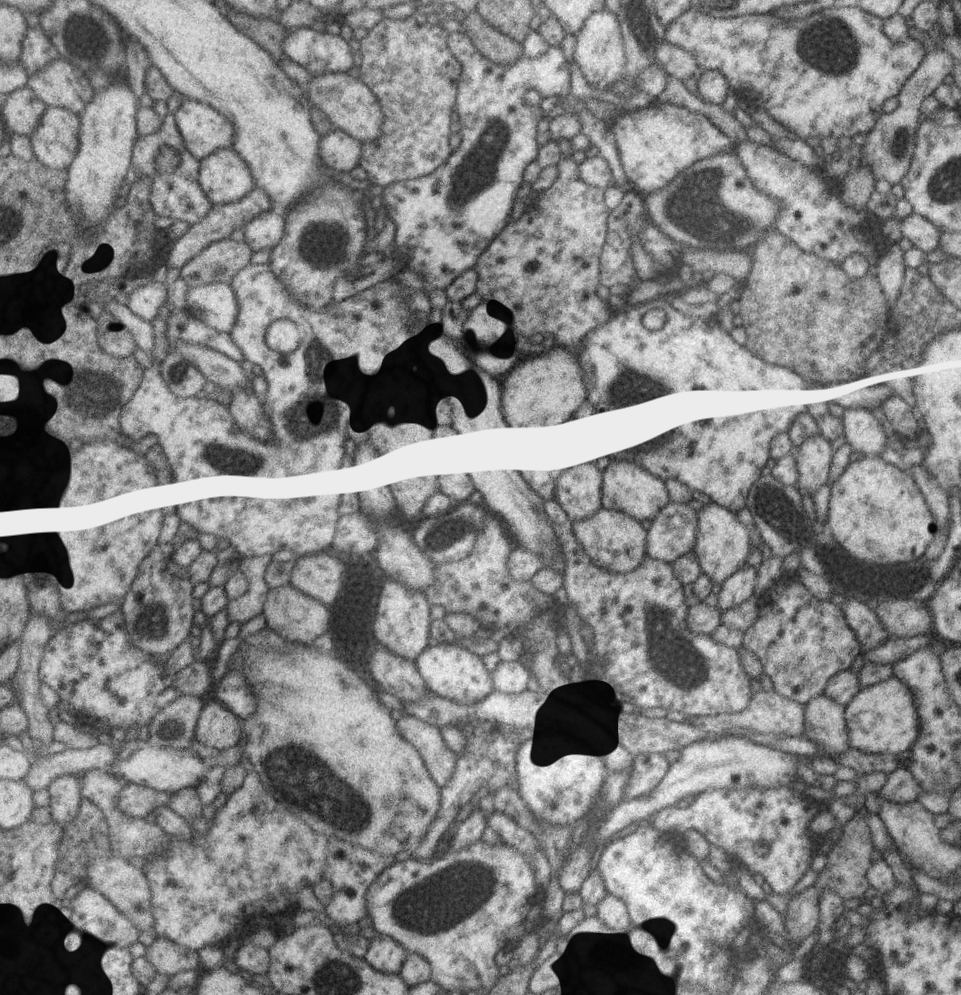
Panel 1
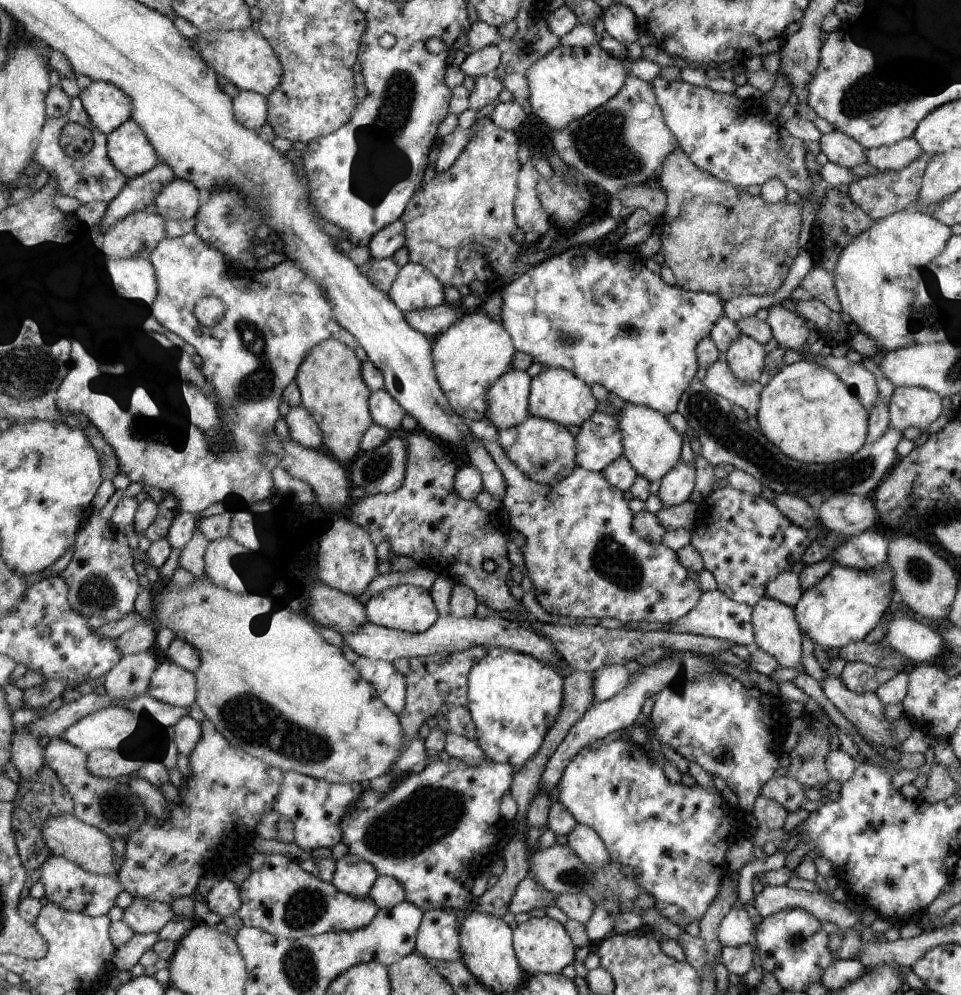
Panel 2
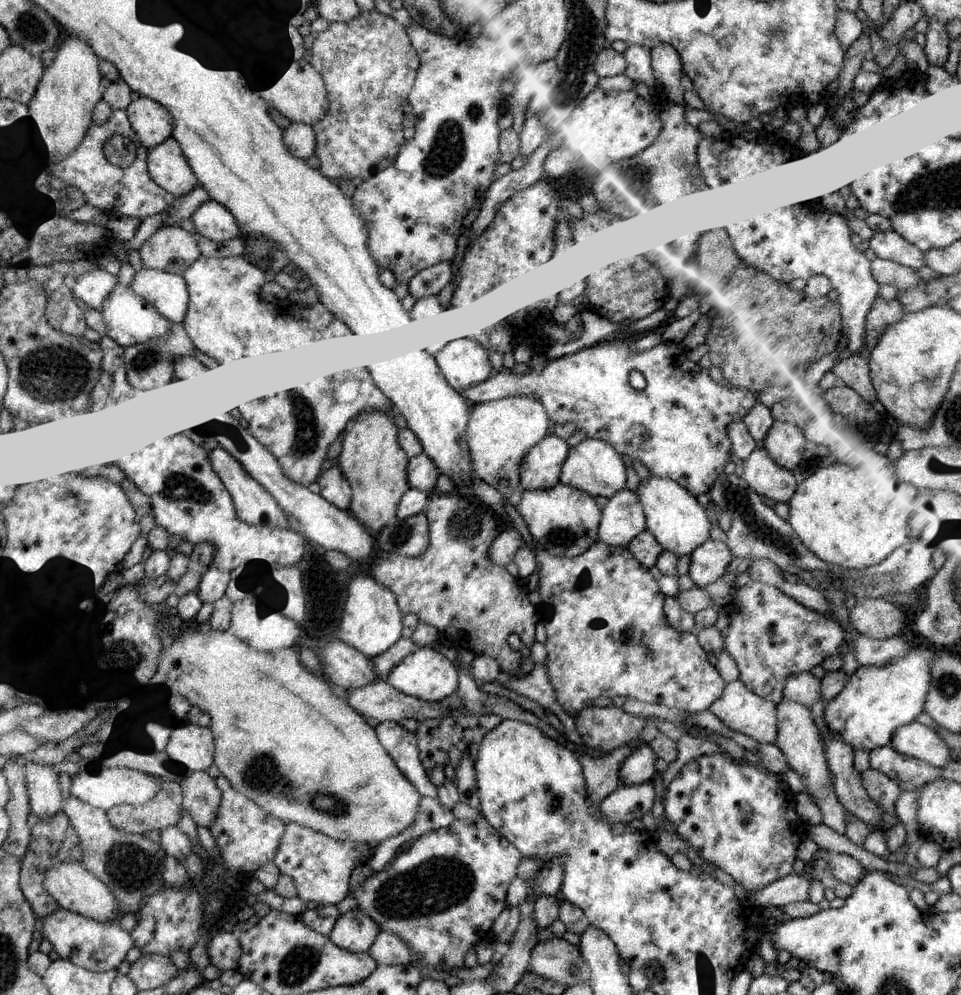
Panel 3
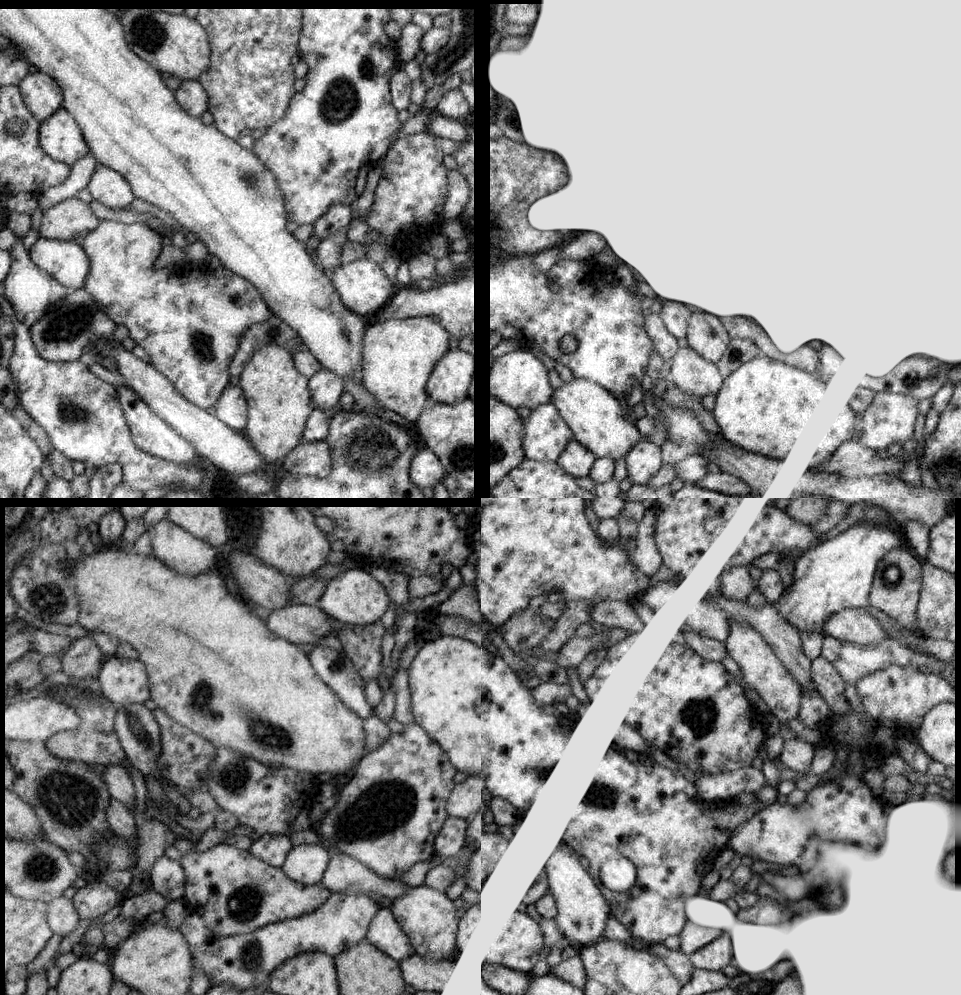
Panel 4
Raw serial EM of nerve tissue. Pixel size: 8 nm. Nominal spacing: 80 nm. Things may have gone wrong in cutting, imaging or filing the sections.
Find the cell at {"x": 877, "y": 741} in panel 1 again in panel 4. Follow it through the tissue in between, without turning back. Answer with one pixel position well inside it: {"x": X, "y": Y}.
{"x": 836, "y": 575}

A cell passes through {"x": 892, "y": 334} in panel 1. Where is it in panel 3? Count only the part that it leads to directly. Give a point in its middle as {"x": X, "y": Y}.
{"x": 885, "y": 312}

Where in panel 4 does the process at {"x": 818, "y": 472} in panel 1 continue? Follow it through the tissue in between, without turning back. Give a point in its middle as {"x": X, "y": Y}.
{"x": 706, "y": 333}

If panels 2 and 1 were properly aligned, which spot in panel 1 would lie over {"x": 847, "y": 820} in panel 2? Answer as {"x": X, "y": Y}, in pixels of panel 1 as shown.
{"x": 879, "y": 926}

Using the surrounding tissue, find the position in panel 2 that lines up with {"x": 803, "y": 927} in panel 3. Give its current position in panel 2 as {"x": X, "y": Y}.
{"x": 795, "y": 821}

